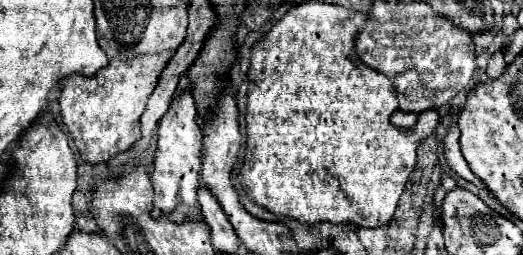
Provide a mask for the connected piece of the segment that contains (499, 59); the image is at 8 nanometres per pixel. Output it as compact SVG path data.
M498 51L498 53L494 53L494 55L490 57L486 73L488 73L488 77L490 77L490 79L498 79L498 77L504 73L504 69L506 69L504 53L502 53L502 51Z

